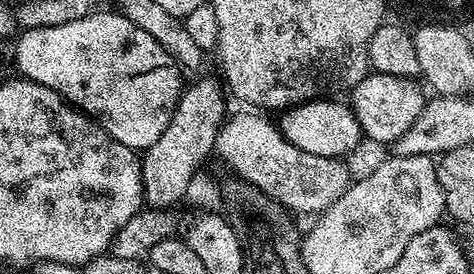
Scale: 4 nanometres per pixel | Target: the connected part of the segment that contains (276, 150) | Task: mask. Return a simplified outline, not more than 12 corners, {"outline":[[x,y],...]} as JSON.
{"outline":[[258,110],[218,129],[235,177],[291,213],[321,214],[352,183],[345,159],[286,140]]}

